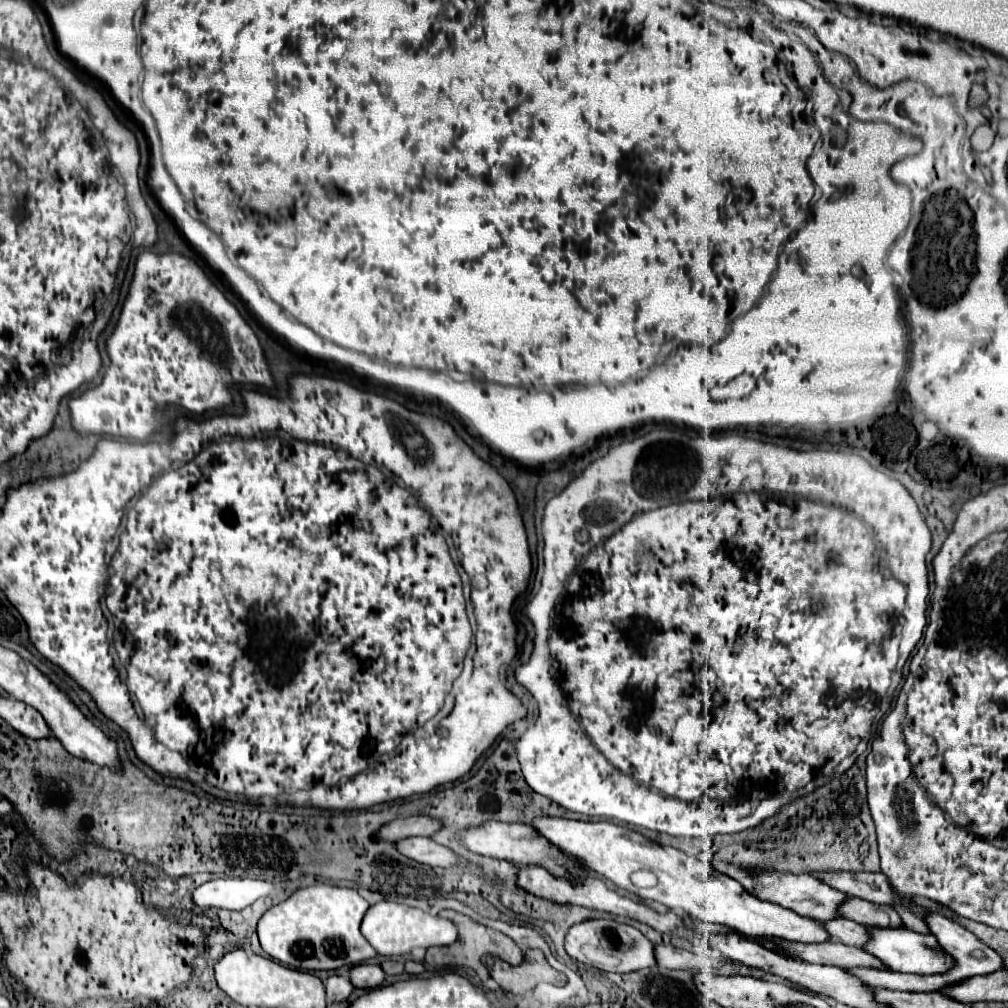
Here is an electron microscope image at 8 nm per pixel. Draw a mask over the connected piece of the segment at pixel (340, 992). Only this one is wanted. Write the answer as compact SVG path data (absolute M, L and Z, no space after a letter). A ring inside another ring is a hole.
M333 975L327 979L327 999L329 1001L345 1001L353 991L353 983L349 977Z

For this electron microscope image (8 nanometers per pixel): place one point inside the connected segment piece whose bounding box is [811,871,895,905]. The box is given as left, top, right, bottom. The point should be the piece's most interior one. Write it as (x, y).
(873, 887)

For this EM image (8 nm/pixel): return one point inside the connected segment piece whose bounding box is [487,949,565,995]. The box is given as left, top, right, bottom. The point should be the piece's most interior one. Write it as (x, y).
(518, 979)

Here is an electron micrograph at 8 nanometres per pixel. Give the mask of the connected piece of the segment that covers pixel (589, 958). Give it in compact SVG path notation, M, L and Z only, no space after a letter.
M591 919L573 925L565 937L565 949L573 959L589 963L601 971L631 973L647 967L657 967L657 955L653 943L635 927L609 919Z

